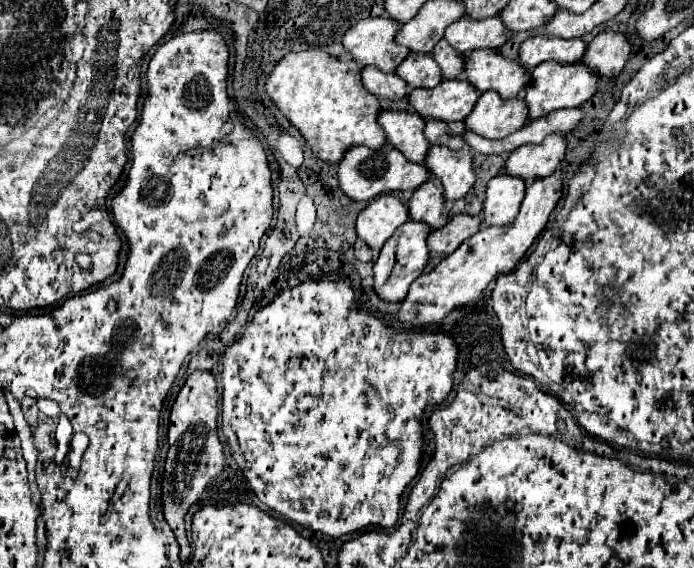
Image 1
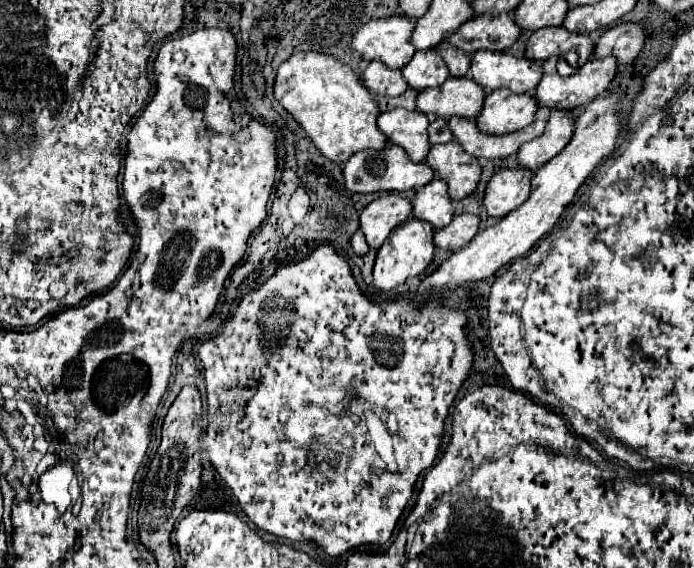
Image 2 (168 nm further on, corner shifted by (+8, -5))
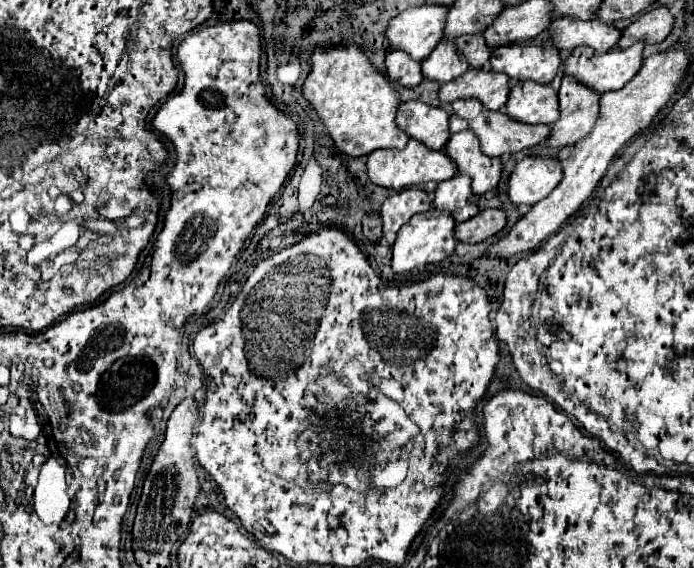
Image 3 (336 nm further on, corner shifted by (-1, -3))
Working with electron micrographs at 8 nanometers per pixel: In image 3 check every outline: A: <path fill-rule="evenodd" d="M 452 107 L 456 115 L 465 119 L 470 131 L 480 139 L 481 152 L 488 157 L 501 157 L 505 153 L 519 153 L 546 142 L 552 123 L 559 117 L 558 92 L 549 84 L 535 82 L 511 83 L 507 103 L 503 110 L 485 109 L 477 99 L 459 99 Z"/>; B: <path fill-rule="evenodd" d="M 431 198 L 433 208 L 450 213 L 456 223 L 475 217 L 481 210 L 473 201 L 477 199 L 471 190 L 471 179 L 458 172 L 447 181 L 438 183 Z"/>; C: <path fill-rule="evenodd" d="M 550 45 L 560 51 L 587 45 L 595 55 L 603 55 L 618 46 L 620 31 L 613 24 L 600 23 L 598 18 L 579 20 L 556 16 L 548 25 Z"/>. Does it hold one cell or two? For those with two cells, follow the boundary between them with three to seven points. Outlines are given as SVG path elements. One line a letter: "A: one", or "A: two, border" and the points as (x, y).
A: two, border (502, 111), (521, 122), (548, 123), (550, 125)
B: one
C: one

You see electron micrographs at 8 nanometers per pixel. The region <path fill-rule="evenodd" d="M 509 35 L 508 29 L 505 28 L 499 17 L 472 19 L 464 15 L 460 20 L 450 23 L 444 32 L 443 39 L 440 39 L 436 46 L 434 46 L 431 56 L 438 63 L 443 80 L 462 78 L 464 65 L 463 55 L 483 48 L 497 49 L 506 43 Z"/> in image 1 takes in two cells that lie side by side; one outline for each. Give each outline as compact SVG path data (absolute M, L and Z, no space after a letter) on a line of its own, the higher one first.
M465 15L450 23L443 39L460 55L483 48L497 49L506 43L510 33L499 17L472 19Z
M440 39L434 46L431 56L438 63L443 80L462 78L464 57L454 50L449 42Z

